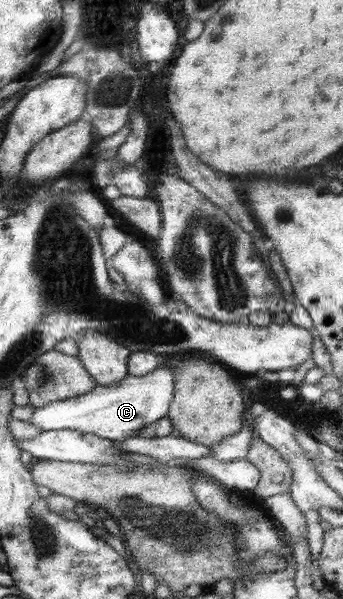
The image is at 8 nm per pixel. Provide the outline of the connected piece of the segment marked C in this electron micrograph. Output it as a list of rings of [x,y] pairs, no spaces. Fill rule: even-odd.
[[[166,364],[158,371],[144,376],[124,377],[122,381],[108,386],[96,385],[94,390],[58,402],[51,402],[42,408],[33,409],[31,422],[44,431],[77,430],[84,434],[95,434],[100,438],[124,440],[138,437],[145,426],[155,424],[164,418],[174,398],[175,378]]]

